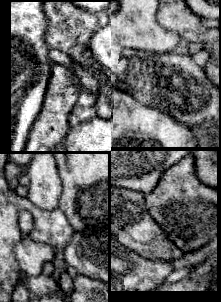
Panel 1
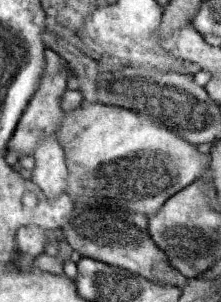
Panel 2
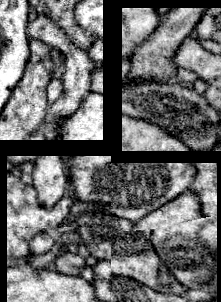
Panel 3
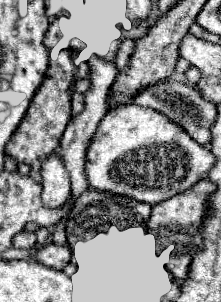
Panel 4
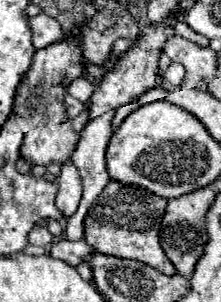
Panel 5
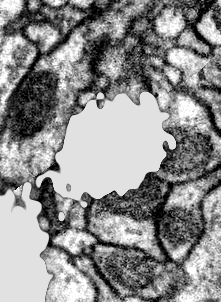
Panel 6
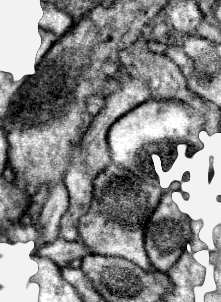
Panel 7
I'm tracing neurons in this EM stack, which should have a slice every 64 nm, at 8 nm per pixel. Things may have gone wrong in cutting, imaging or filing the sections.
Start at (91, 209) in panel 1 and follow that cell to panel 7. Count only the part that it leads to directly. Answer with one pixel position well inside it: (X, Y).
(163, 142)

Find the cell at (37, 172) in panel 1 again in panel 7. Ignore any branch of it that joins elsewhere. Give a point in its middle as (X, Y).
(50, 219)

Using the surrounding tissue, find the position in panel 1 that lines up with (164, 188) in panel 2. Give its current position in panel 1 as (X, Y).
(159, 162)

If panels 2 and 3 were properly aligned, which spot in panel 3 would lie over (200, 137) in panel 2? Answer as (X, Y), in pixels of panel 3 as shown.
(200, 145)

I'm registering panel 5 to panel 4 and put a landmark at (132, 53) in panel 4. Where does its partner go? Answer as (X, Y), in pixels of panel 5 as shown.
(119, 55)

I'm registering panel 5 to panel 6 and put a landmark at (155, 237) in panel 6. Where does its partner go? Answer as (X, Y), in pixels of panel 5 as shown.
(156, 246)

